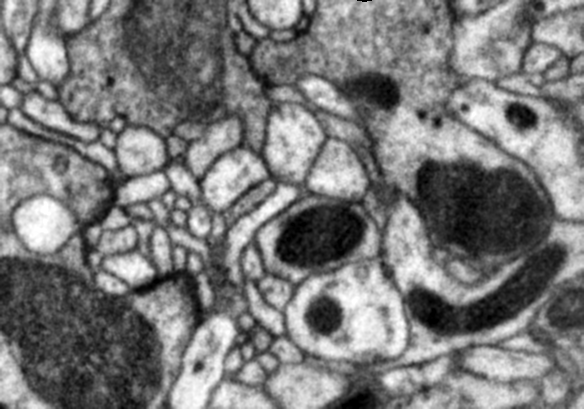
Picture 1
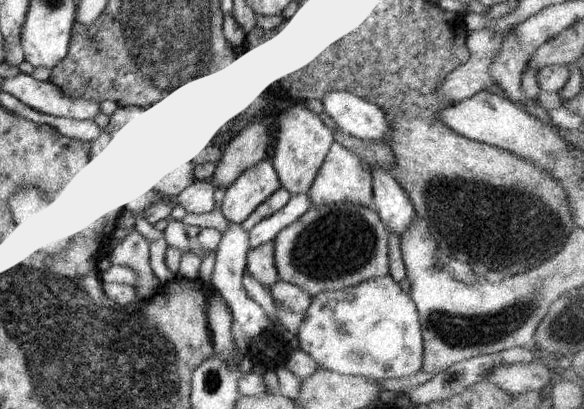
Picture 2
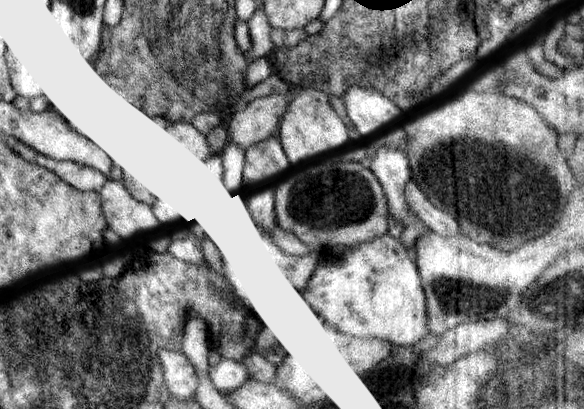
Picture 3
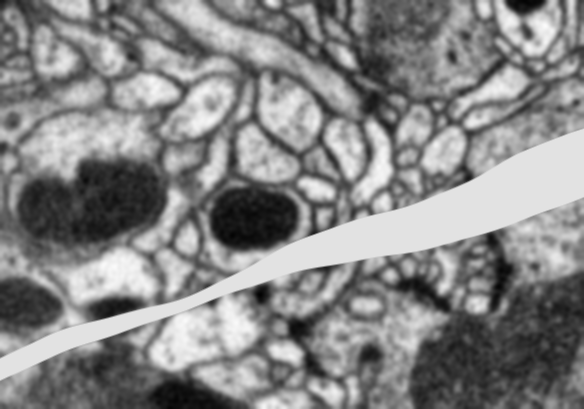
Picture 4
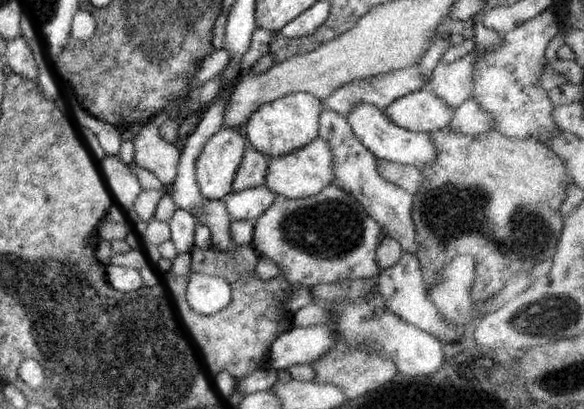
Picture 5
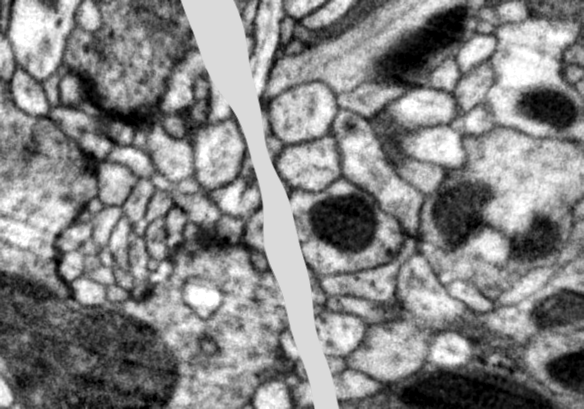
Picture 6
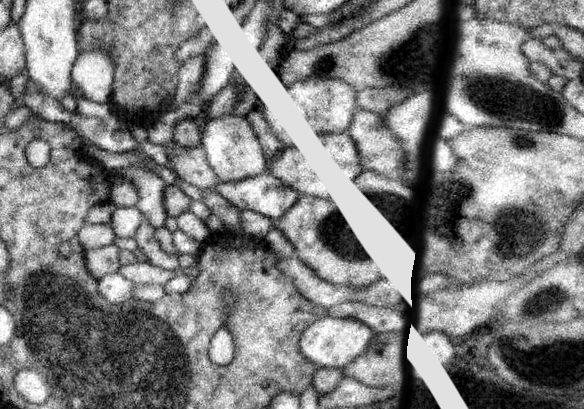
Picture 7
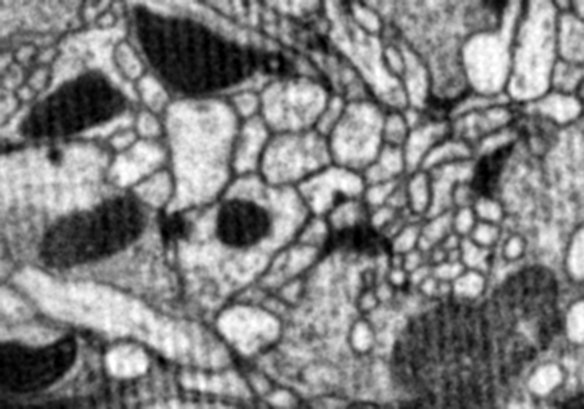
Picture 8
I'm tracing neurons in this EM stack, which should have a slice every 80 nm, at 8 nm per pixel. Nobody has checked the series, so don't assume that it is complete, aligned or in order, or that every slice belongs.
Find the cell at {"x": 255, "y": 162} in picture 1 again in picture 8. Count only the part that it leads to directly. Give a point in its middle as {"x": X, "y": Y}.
{"x": 357, "y": 140}

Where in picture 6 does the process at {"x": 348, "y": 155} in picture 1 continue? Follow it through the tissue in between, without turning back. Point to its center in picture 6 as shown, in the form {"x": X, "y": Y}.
{"x": 311, "y": 166}

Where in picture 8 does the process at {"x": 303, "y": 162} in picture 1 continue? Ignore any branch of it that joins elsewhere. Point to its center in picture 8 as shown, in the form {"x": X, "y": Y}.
{"x": 295, "y": 105}

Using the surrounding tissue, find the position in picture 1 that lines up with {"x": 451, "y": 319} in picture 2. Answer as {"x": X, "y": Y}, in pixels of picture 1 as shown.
{"x": 441, "y": 306}

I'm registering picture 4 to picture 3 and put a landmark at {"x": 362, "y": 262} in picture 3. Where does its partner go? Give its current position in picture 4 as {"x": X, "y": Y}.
{"x": 235, "y": 300}

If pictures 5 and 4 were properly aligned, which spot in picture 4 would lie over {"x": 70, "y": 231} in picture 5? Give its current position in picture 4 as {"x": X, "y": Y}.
{"x": 529, "y": 257}

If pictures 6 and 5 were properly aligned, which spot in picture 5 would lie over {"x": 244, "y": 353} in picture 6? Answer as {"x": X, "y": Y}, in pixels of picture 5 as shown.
{"x": 239, "y": 357}

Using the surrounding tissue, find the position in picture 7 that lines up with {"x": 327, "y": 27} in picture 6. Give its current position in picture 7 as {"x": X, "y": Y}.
{"x": 340, "y": 27}

